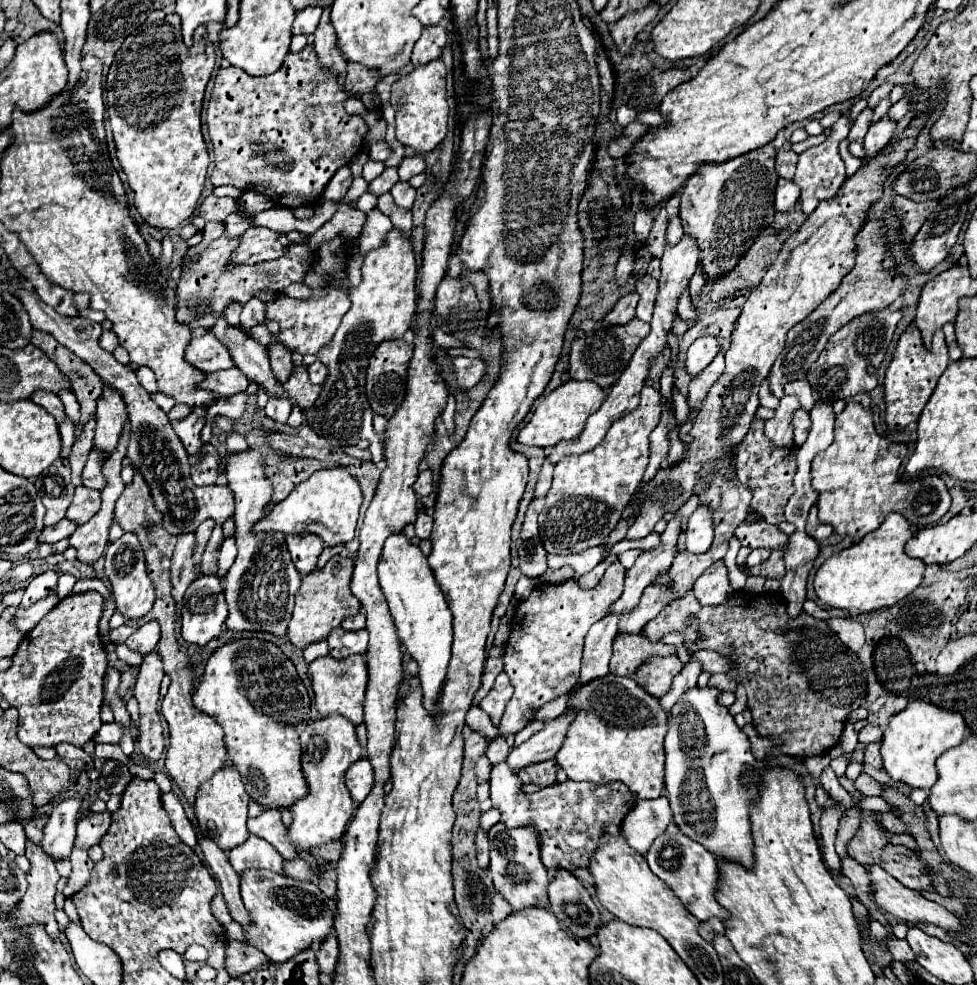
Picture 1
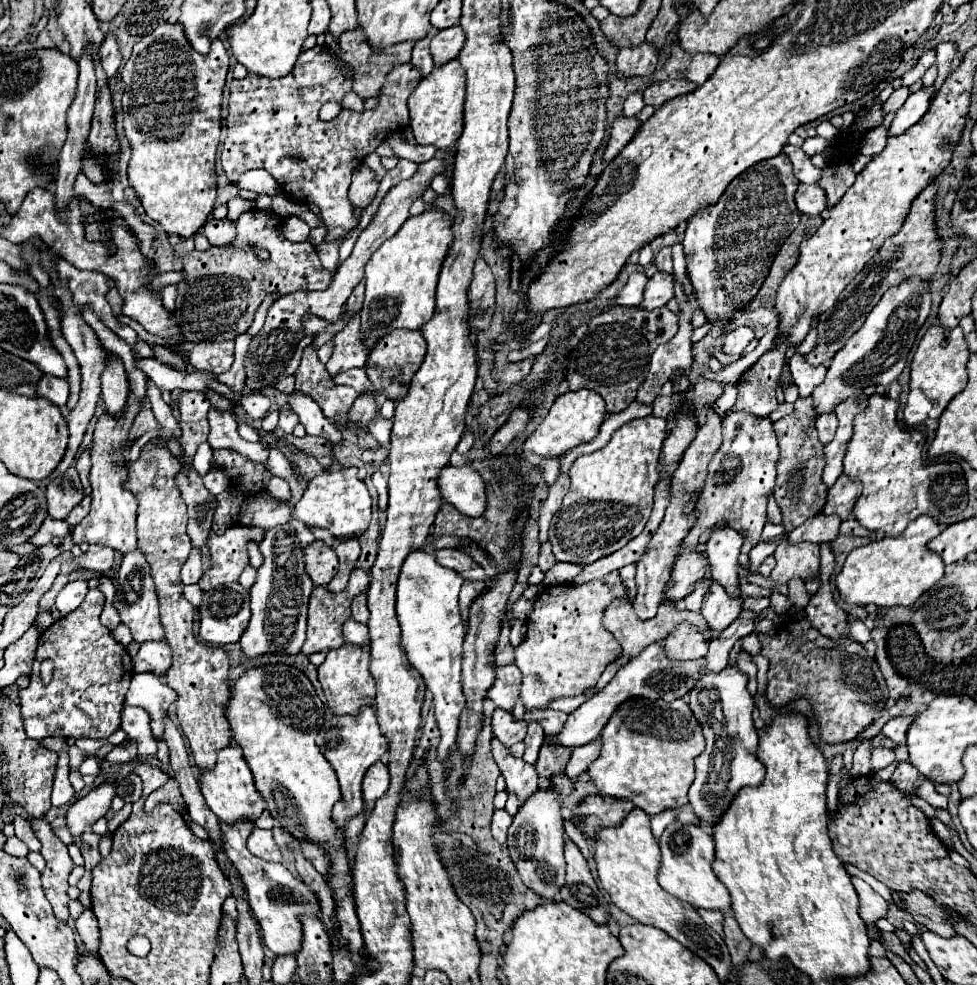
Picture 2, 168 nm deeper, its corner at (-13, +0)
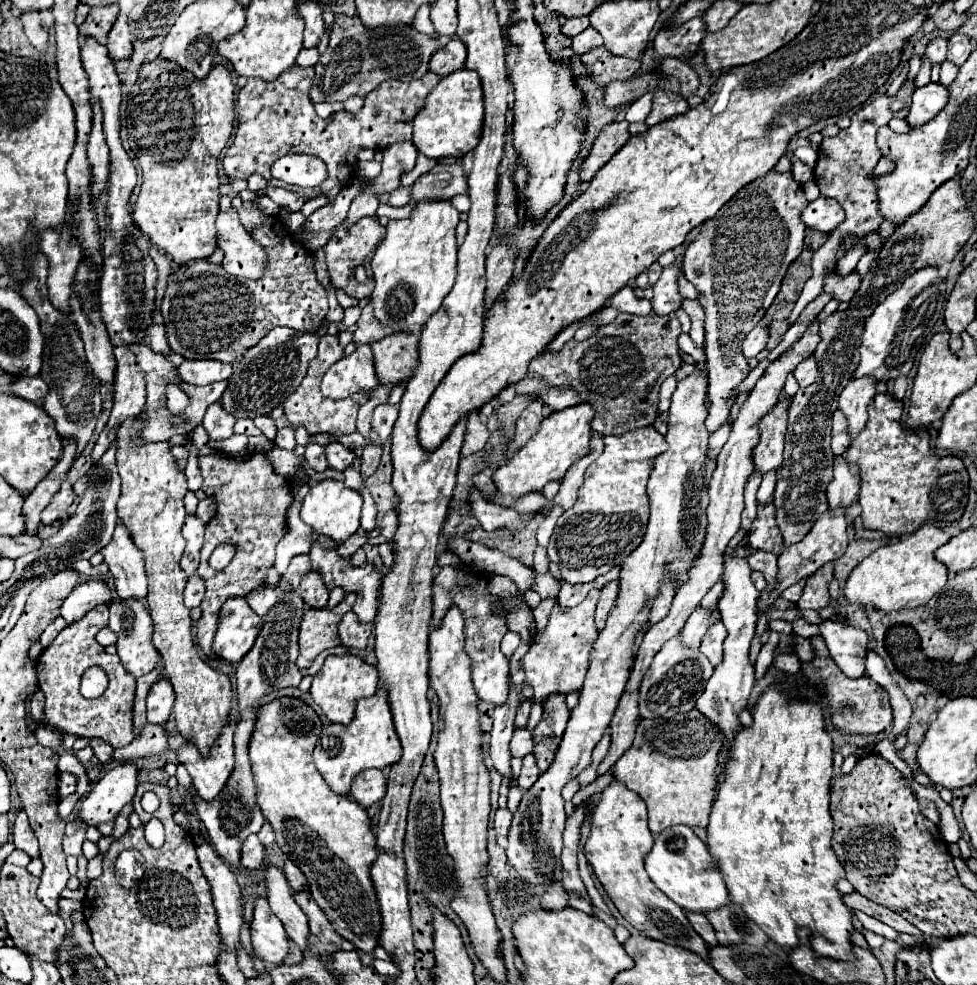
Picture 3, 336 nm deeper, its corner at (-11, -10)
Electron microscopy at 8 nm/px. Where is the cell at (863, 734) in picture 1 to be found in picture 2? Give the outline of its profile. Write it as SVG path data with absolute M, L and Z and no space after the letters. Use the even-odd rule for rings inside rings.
M896 717L896 719L892 719L892 721L886 723L886 727L882 729L882 733L888 739L904 745L906 743L906 731L912 725L912 721L914 721L914 717Z

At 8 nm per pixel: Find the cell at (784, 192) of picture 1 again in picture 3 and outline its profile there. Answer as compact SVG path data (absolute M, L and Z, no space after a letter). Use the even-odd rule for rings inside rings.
M818 197L816 201L806 205L806 209L802 213L802 221L806 227L810 227L814 231L830 233L844 221L844 209L832 199Z

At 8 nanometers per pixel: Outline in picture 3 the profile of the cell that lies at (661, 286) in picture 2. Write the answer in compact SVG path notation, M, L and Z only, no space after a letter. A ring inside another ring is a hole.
M680 259L676 261L676 265L666 267L662 271L662 277L654 285L652 311L656 311L658 315L668 315L668 313L674 313L676 309L680 309L682 295L678 293L678 283L676 283L678 273L680 273Z

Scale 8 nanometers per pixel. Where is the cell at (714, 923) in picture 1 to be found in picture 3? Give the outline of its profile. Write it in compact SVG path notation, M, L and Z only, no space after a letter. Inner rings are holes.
M688 913L688 921L692 923L692 927L696 929L696 933L698 933L710 947L712 947L712 945L718 945L716 933L714 933L710 921L708 921L704 915L700 915L700 913Z

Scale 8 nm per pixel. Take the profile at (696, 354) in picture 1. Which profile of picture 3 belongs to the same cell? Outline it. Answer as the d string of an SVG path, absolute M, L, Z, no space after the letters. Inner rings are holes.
M762 319L744 339L742 343L742 353L744 357L756 357L764 347L766 347L766 341L768 341L768 329L766 329L766 321Z

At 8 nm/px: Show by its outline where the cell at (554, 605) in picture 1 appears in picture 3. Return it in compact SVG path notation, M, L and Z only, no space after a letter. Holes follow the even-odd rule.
M592 589L586 595L586 599L572 609L560 609L560 605L556 603L544 631L538 631L534 635L534 641L528 653L520 661L522 671L526 673L526 683L534 691L532 703L540 703L552 693L558 693L564 697L570 693L580 695L580 689L590 665L592 645L596 643L596 637L598 637L598 631L594 627L594 609L596 609L598 597L600 597L600 591Z

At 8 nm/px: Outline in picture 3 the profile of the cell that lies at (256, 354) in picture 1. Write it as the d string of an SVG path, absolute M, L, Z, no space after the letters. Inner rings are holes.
M332 441L328 445L324 445L324 451L326 451L326 459L328 459L328 465L332 469L338 469L338 471L344 471L352 461L354 461L354 453L344 447L342 443L338 441Z

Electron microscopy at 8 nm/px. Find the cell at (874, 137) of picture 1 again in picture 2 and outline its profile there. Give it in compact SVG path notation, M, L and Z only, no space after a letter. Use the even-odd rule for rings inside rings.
M922 87L920 91L912 93L906 99L906 103L898 109L898 113L892 121L892 127L890 127L890 135L894 135L894 133L900 135L906 129L910 129L912 125L916 125L930 109L932 99L934 99L934 87Z

